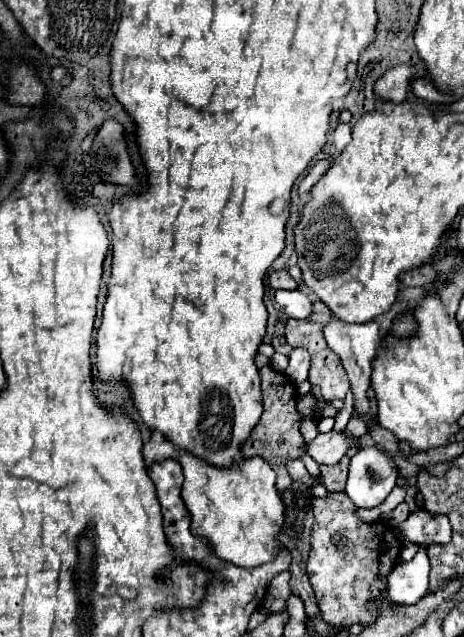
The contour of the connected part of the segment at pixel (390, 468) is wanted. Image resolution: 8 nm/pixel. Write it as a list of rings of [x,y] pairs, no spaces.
[[[360,448],[350,460],[346,494],[360,508],[374,508],[386,500],[396,480],[398,468],[380,448]]]

